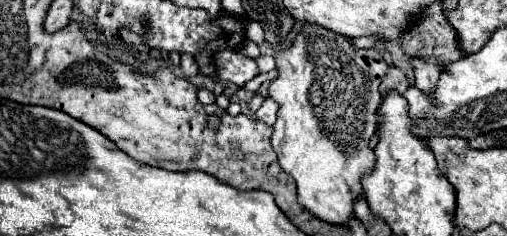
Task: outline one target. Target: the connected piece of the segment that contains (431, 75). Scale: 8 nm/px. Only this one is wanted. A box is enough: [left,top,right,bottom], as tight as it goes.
[411,56,441,92]

